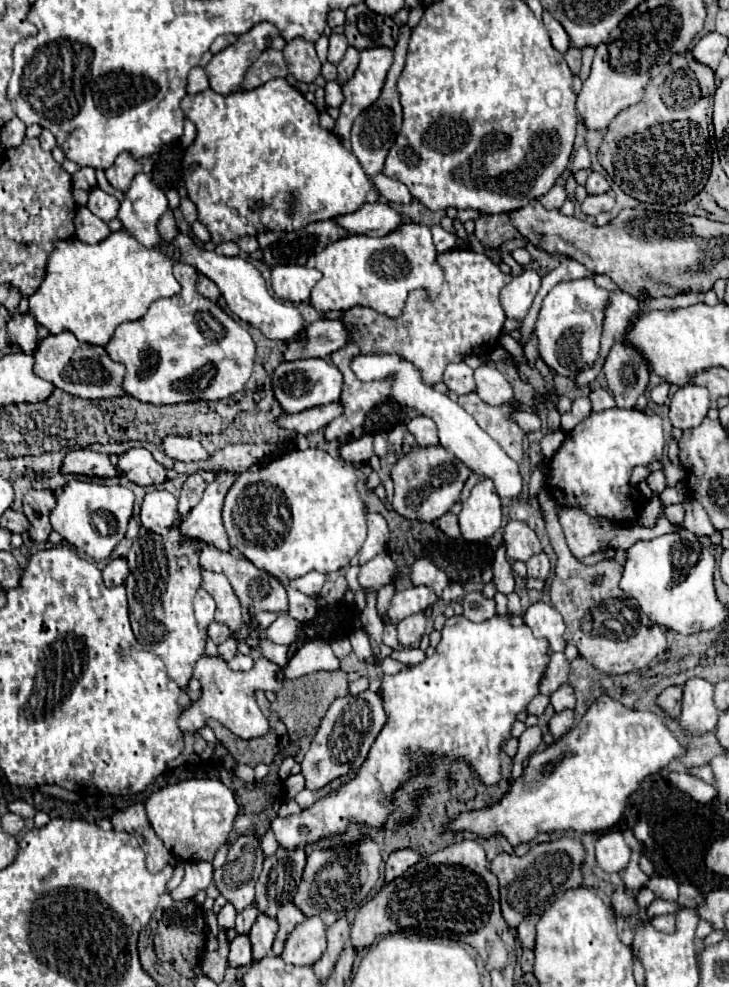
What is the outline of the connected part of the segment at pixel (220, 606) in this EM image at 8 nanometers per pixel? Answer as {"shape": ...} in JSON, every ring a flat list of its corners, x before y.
{"shape":[[202,570,202,588,214,598,216,602,216,620,236,632,242,624,242,606,224,574]]}

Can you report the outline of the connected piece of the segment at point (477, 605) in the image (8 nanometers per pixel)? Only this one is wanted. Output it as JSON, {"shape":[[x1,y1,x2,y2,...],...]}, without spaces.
{"shape":[[468,592,462,598,464,616,470,622,484,622,492,616,496,616,496,602,494,598,486,598,482,592]]}

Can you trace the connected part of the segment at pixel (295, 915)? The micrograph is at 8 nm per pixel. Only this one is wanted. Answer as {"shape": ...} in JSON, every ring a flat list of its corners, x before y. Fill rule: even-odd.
{"shape":[[288,902,288,904,284,904,284,906,278,910,276,920,278,920,278,926,280,926,280,928,278,928,278,934,276,934,272,952,274,952,276,956,280,956,282,950,284,950,284,942,286,942,288,934,290,934,300,922,304,922,306,916,304,916,292,902]]}

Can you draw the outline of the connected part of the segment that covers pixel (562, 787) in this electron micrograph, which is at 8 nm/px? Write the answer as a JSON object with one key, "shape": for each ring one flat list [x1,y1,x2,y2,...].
{"shape":[[602,694,590,704,588,712,582,716,576,728,572,728,564,738,546,750,530,756,522,776,514,780,510,790,498,800,498,806,486,806,486,810,470,810,466,814,458,814,458,818,454,818,446,830,470,830,480,838,504,836,514,848,518,844,530,842,534,834,540,832,548,834,558,830,574,830,580,834,600,834,620,820,620,814,628,804,628,796,640,786,646,776,660,772,682,754,684,746,672,736,672,732,656,714,628,710,622,702]]}

